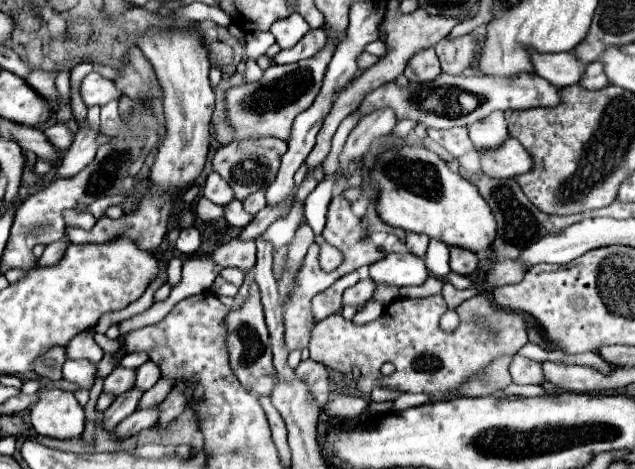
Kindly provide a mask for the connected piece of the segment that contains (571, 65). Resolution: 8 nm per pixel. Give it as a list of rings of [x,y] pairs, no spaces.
[[[532,52],[532,64],[534,72],[548,80],[554,86],[572,86],[580,82],[580,76],[584,76],[584,64],[576,58],[574,52],[562,52],[562,54],[538,54]]]

